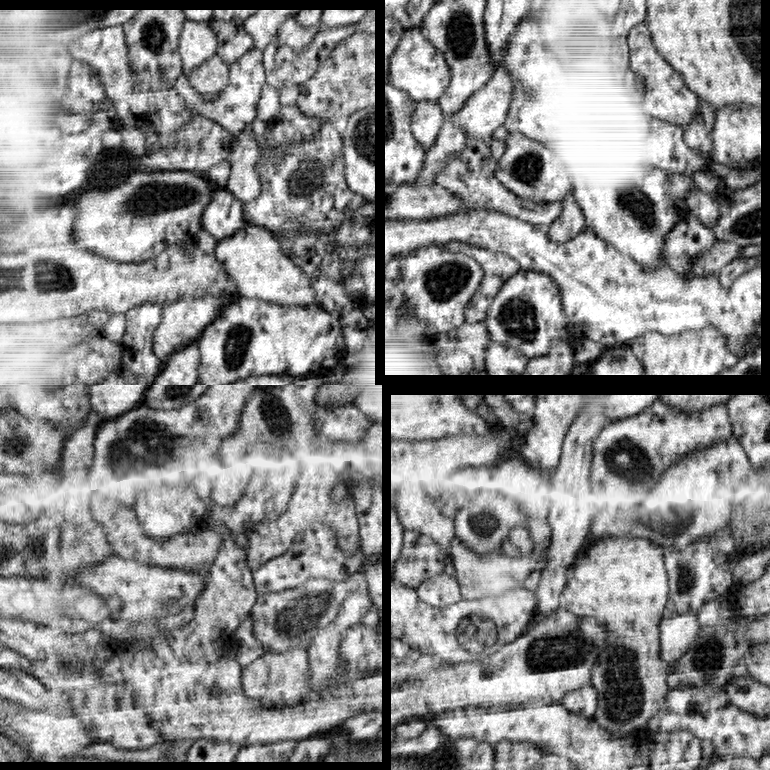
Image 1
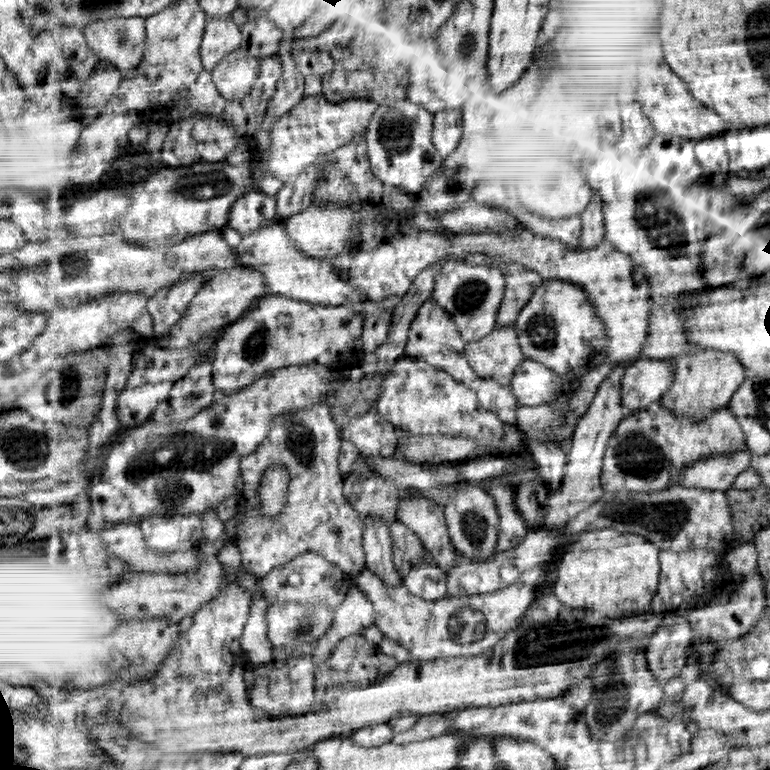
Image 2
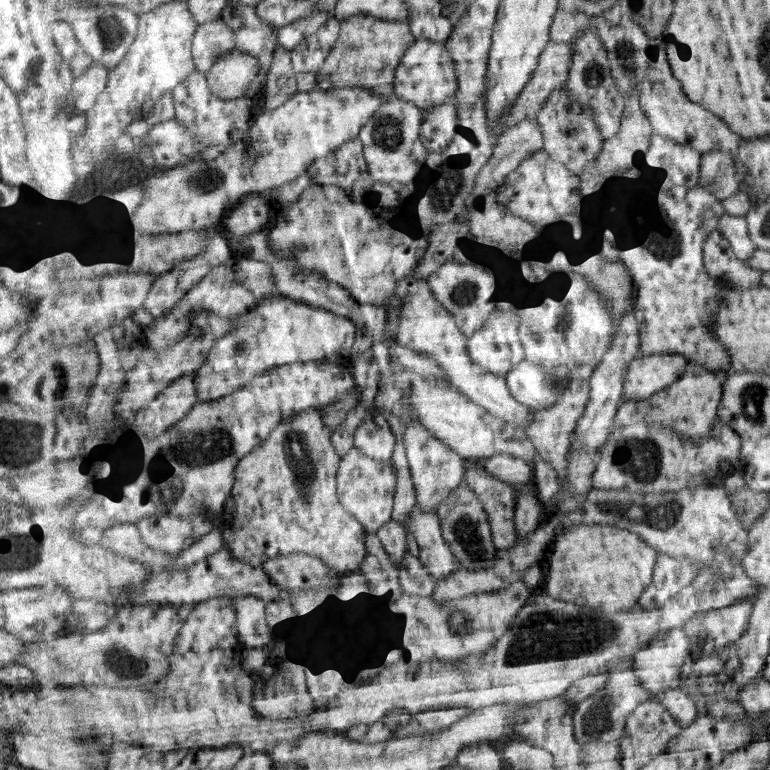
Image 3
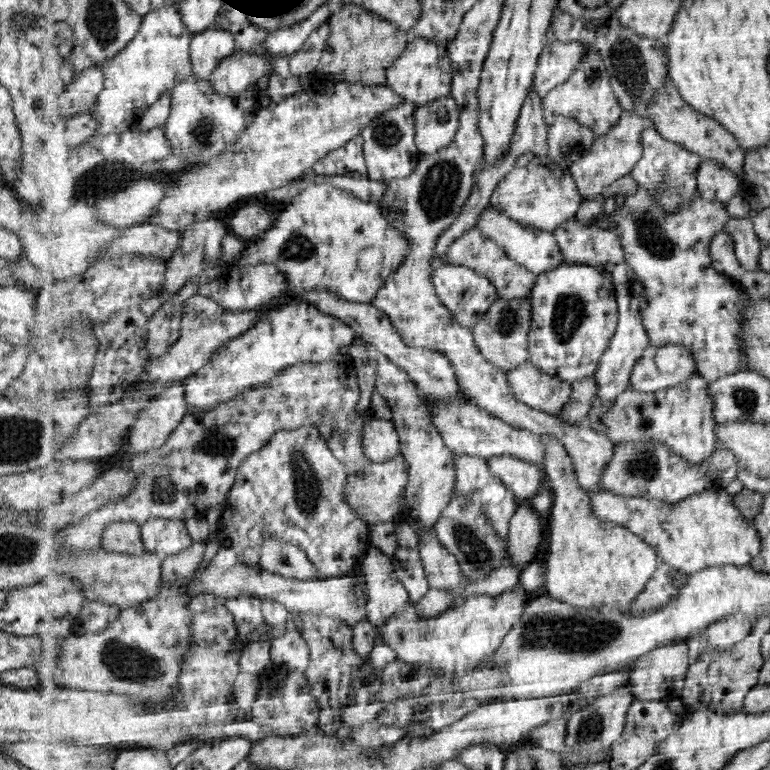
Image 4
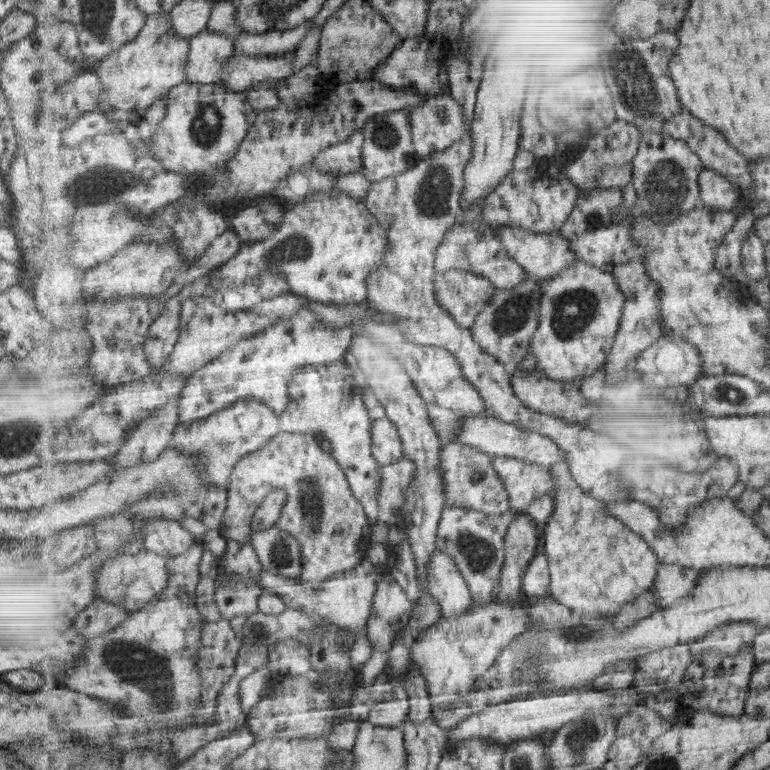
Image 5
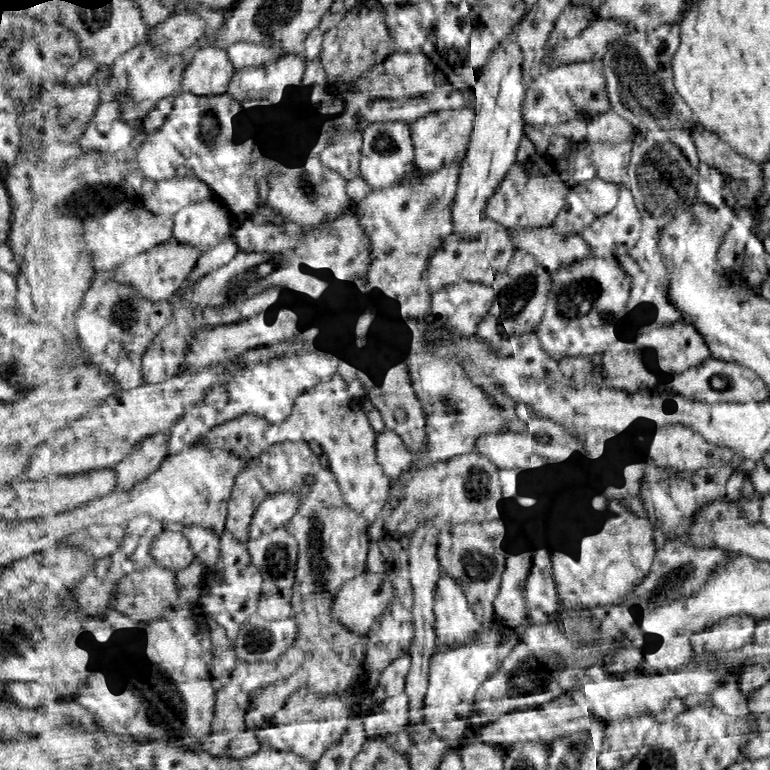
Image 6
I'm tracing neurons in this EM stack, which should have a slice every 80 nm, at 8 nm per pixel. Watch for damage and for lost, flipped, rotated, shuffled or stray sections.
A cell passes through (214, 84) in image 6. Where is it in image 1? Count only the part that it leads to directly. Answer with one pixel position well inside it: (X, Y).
(198, 41)

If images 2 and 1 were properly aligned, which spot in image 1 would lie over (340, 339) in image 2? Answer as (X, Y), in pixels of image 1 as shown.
(315, 346)

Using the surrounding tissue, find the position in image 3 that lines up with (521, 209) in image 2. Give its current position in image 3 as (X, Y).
(515, 207)

